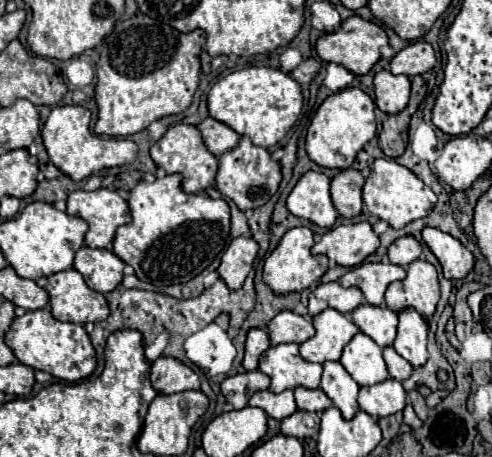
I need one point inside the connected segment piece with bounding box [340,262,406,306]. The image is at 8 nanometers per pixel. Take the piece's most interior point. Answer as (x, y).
(372, 278)

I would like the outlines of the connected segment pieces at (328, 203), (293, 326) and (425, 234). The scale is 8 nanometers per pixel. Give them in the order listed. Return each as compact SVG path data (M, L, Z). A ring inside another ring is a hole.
M308 170L302 174L292 188L286 204L294 216L306 218L322 228L330 228L338 218L338 212L330 198L330 178L322 172Z
M282 310L278 312L266 326L270 344L284 344L284 342L296 342L302 344L310 336L314 336L314 326L308 318L292 312L292 310Z
M426 226L422 230L422 238L428 244L428 248L434 252L438 262L442 264L444 278L448 280L460 280L474 268L474 256L472 252L454 236Z

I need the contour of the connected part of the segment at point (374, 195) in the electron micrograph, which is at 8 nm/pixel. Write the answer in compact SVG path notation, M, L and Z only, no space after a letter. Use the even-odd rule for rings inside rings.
M390 158L374 160L370 176L362 188L362 198L368 212L386 220L392 228L402 228L416 218L424 218L436 204L436 194L414 172Z

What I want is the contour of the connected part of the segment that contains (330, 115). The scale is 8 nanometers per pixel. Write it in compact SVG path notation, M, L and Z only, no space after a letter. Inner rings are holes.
M356 86L342 88L342 92L326 96L318 112L314 114L306 136L306 152L316 164L324 168L344 170L352 166L358 150L362 150L364 144L374 136L376 136L374 100Z

